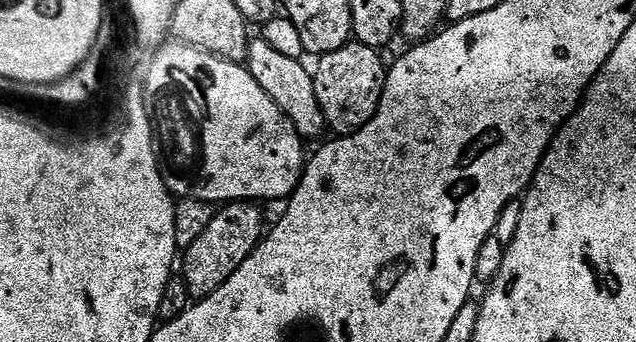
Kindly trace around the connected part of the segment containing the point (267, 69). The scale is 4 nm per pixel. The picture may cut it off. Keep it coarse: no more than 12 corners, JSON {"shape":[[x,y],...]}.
{"shape":[[260,36],[244,65],[299,138],[328,127],[314,76]]}

